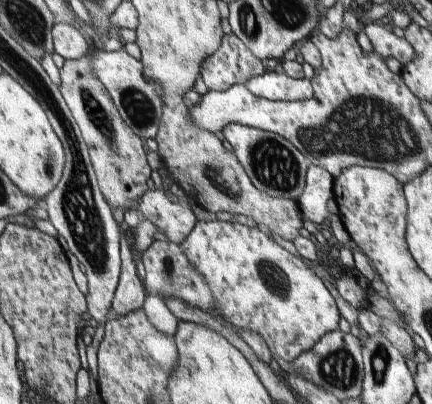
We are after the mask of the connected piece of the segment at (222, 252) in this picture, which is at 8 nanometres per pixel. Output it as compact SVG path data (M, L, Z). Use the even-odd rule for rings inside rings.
M218 219L207 222L199 221L195 228L192 229L187 240L181 242L180 248L182 248L190 262L198 268L198 272L203 276L204 280L206 280L208 286L211 288L216 302L215 309L220 313L220 316L222 316L227 323L232 323L238 332L250 331L251 333L260 335L267 342L268 348L274 358L278 357L280 360L292 362L304 351L310 350L327 332L332 332L339 328L338 322L340 322L341 314L339 313L336 301L332 297L330 290L326 288L321 278L318 277L311 268L306 266L301 258L296 257L294 254L284 249L278 242L274 241L271 236L261 232L257 226L250 227L231 221L219 221Z

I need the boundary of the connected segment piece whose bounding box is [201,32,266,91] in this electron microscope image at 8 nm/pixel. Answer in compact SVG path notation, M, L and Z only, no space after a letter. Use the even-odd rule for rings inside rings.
M230 32L223 38L223 45L203 61L201 79L209 91L225 91L265 72L262 61L238 35Z

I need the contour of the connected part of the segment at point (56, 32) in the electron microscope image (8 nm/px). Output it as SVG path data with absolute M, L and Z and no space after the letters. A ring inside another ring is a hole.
M68 23L53 24L53 47L66 60L83 57L90 46L84 35Z

